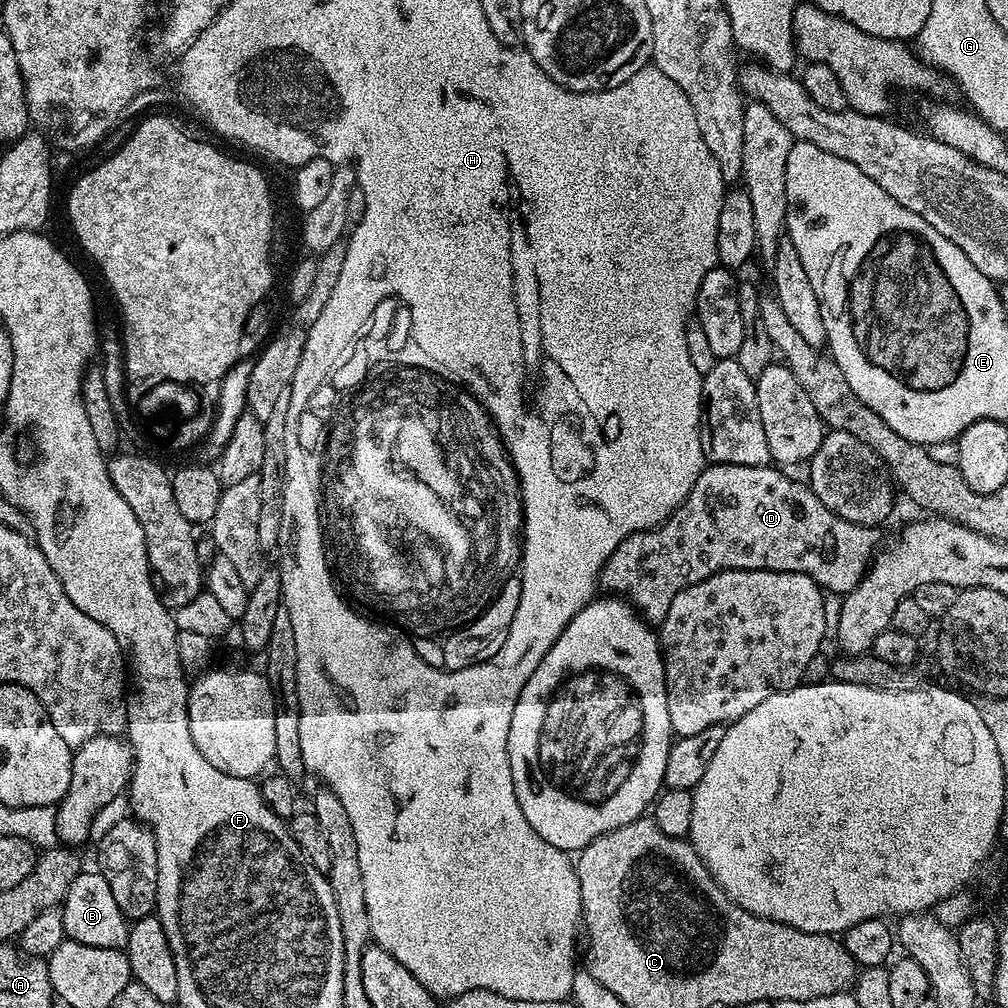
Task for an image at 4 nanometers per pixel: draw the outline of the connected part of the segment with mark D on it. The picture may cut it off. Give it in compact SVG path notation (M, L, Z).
M709 463L669 520L651 532L635 532L621 542L605 562L599 583L612 591L609 593L626 598L627 603L652 626L664 621L666 610L670 610L670 602L674 602L678 593L726 570L765 568L771 572L801 572L829 593L847 594L854 590L878 551L877 529L844 521L818 500L807 483L799 484L784 472L787 471L776 466Z

